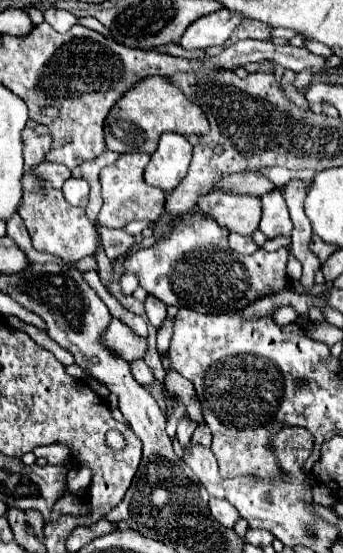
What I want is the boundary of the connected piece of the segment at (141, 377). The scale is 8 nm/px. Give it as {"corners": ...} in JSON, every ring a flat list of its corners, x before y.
{"corners":[[133,361,133,363,131,363,131,373,133,373,135,381,137,381,139,385,145,385,145,387,157,381,155,375,153,375,153,371,145,365,145,361]]}

